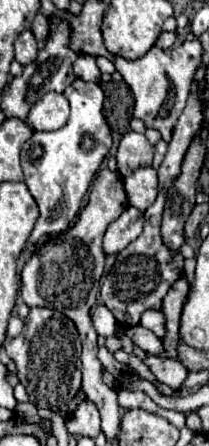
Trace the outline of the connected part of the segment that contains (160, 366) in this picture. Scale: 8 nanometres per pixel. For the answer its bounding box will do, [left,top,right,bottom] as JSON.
[134,345,187,393]

